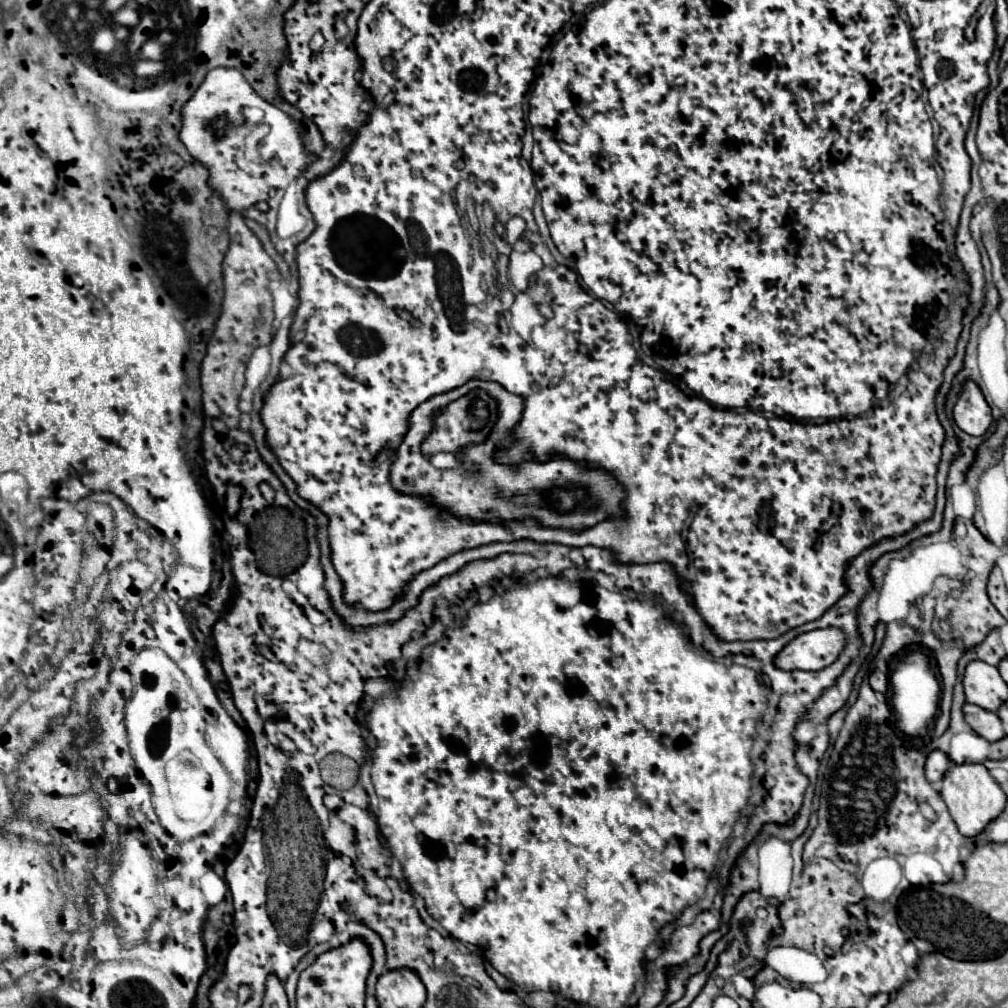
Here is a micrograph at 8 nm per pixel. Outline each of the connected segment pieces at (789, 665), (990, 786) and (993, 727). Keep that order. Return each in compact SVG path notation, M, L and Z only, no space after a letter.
M815 629L795 637L787 643L773 659L773 665L783 671L819 671L831 665L841 649L845 647L845 637L839 629Z
M955 763L955 765L951 765L951 769L941 779L941 797L947 805L953 821L957 823L959 831L965 837L979 835L985 829L985 825L1003 811L1005 801L1007 801L1003 789L995 783L995 779L987 771L987 767L981 763L961 763L961 765Z
M965 703L963 705L963 715L965 715L965 721L971 725L971 729L975 733L979 733L983 739L991 741L991 743L993 741L999 741L1005 735L1003 725L1001 725L1001 719L993 711L987 711L983 707Z

